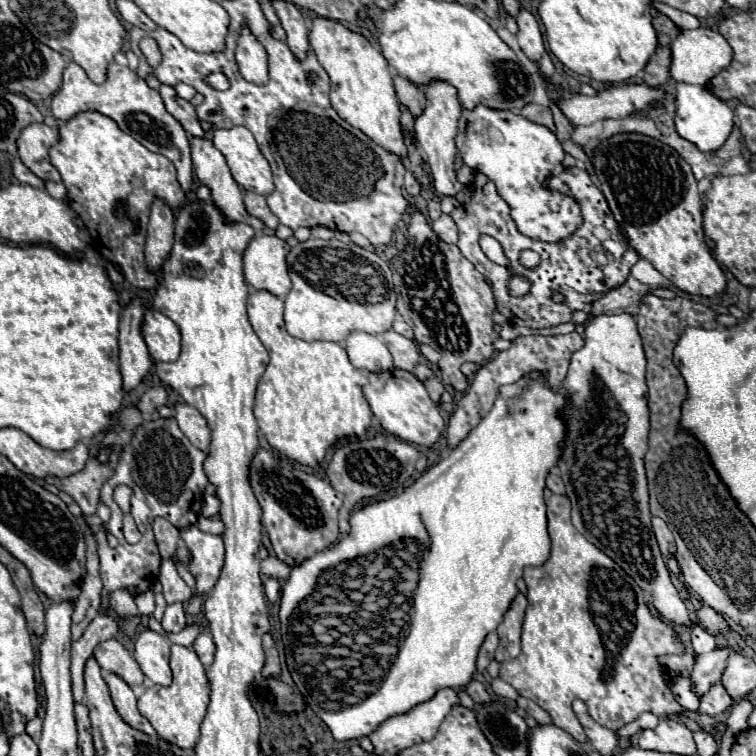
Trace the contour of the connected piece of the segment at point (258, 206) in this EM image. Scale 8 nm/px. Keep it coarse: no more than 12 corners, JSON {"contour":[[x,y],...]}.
{"contour":[[252,191],[244,193],[246,211],[262,219],[270,229],[276,229],[280,221],[268,209],[264,195]]}

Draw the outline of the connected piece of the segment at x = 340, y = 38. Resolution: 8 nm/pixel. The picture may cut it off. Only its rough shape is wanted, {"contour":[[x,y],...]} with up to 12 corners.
{"contour":[[340,21],[308,33],[342,119],[406,157],[376,45]]}

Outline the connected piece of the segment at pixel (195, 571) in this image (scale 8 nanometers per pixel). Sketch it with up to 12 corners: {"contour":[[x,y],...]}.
{"contour":[[196,525],[180,529],[192,553],[188,571],[196,597],[186,613],[196,615],[202,597],[220,579],[224,541]]}

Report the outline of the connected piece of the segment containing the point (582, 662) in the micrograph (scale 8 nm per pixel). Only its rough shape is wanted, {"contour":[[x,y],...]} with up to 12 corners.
{"contour":[[546,503],[522,653],[500,679],[582,741],[686,711],[644,591]]}

